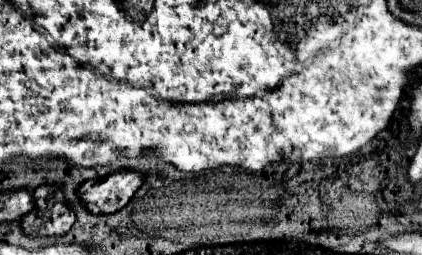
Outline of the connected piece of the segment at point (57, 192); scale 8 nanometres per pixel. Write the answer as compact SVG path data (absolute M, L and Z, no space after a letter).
M46 184L34 190L34 210L20 220L20 226L32 238L64 236L74 220L74 212L64 204L62 188Z

